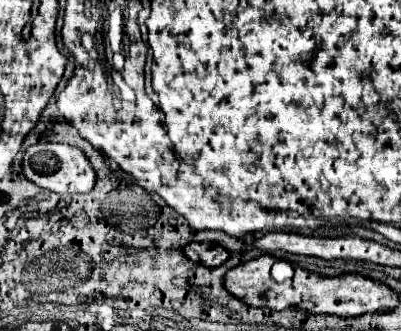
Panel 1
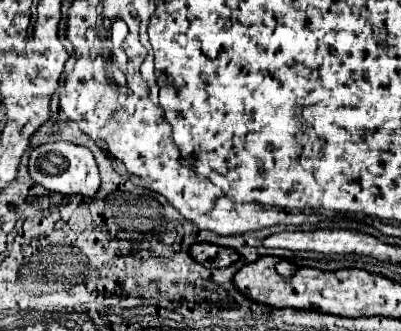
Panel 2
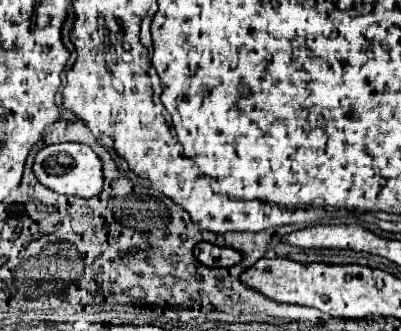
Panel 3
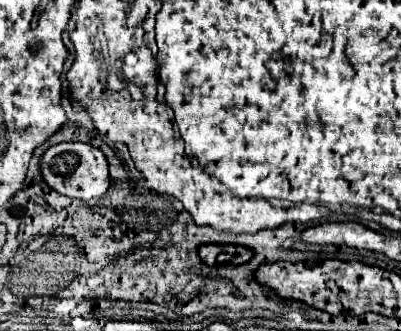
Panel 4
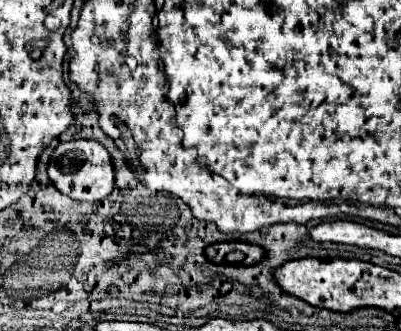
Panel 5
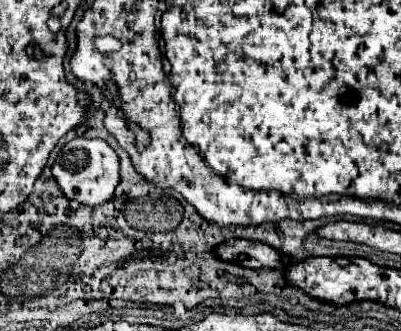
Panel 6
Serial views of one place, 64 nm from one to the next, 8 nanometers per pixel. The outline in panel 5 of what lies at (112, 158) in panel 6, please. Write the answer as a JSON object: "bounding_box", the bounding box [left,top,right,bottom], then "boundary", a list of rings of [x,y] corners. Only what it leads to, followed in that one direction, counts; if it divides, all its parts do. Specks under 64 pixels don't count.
{"bounding_box":[48,140,114,202],"boundary":[[[70,140],[60,142],[52,152],[52,160],[48,164],[50,182],[66,196],[82,202],[100,202],[114,188],[114,168],[108,150],[94,140]]]}

